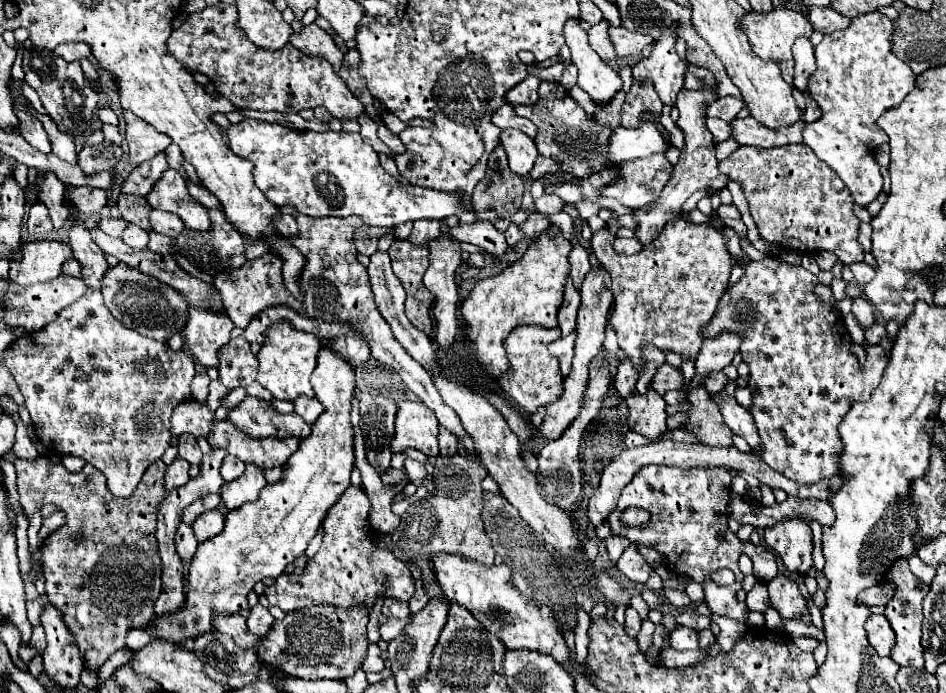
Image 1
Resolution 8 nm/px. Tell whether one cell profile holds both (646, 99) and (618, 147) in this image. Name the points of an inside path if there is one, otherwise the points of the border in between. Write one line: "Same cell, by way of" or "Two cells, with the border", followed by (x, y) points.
Two cells, with the border (620, 126), (635, 129), (644, 123), (651, 123), (658, 127), (662, 131), (663, 136), (670, 141)

